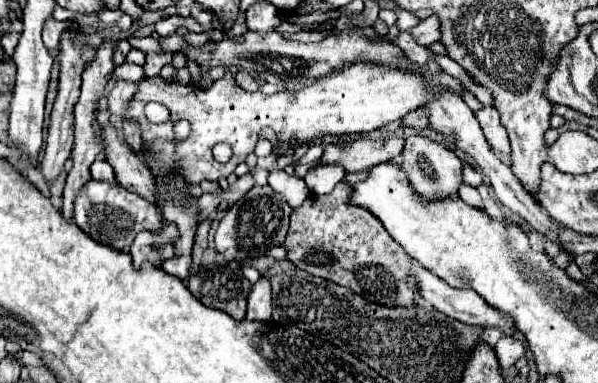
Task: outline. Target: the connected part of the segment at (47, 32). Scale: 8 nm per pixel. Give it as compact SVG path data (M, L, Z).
M50 17L50 21L46 21L44 31L42 31L42 39L44 39L44 45L46 45L48 51L58 49L58 45L60 45L60 35L62 35L64 29L66 29L66 23L62 23L62 21L56 21L56 19L52 19L52 17Z

